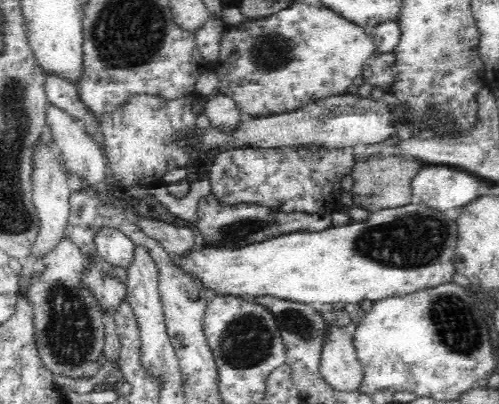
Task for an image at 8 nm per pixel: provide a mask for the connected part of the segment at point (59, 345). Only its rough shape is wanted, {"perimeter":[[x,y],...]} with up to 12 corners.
{"perimeter":[[65,233],[26,295],[41,358],[90,378],[104,317],[74,279],[87,257]]}

